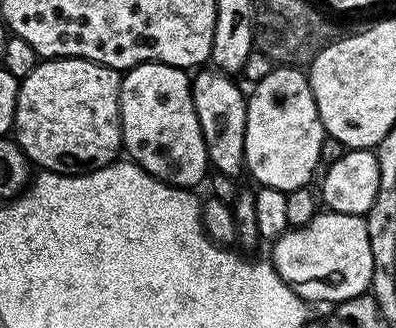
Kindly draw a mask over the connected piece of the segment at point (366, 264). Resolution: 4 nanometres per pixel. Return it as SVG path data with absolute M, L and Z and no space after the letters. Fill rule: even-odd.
M320 211L307 225L284 232L270 248L269 262L275 267L275 273L290 284L304 302L324 300L338 306L372 287L371 279L375 273L373 250L367 221L362 216Z

